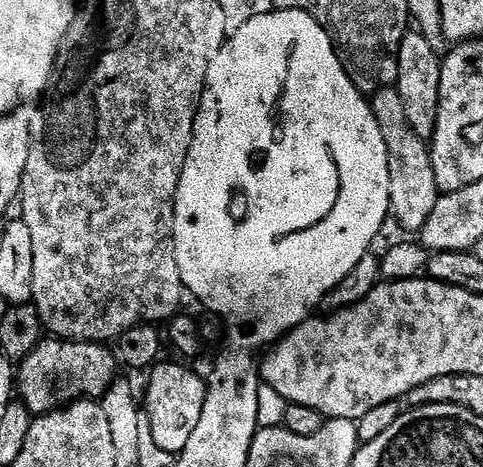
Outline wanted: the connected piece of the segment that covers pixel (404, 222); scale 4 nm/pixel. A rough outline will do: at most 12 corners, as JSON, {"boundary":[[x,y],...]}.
{"boundary":[[396,87],[372,93],[389,155],[389,210],[420,233],[438,198],[430,145]]}

